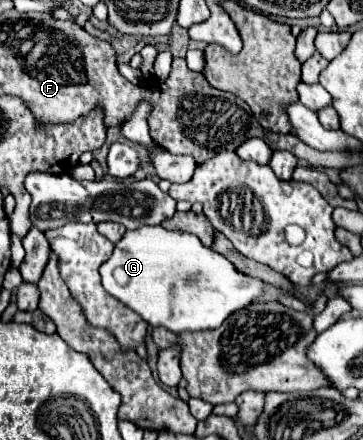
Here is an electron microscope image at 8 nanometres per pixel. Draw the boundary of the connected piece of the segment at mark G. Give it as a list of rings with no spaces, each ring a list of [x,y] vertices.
[[[162,226],[126,232],[112,256],[100,266],[100,276],[106,292],[140,314],[150,326],[164,326],[170,332],[218,328],[232,312],[252,304],[264,292],[258,278],[240,274],[194,234],[168,232]]]

